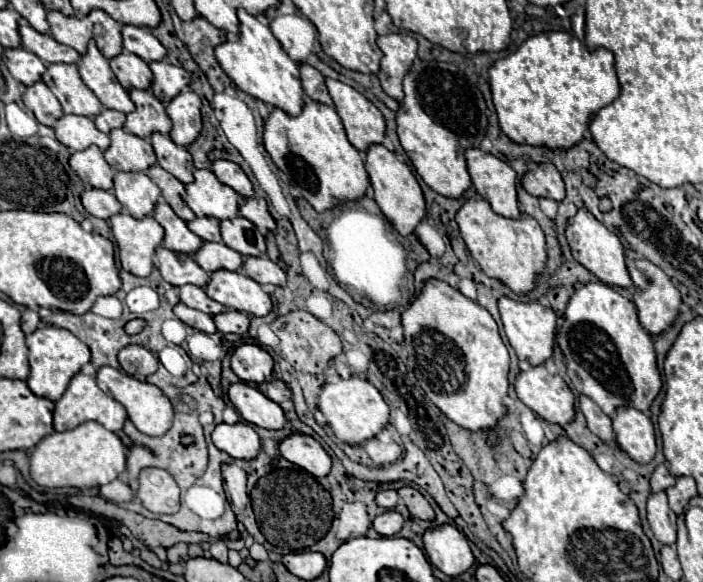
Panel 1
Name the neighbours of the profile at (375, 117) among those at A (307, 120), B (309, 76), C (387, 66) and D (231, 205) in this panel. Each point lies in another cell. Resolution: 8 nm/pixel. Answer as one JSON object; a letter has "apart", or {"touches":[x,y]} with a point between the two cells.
{"A":{"touches":[345,133]},"B":{"touches":[328,91]},"C":"apart","D":"apart"}

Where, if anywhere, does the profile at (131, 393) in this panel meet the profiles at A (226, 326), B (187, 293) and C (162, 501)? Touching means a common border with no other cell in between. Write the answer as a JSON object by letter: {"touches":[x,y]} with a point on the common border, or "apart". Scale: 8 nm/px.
{"A":"apart","B":"apart","C":"apart"}

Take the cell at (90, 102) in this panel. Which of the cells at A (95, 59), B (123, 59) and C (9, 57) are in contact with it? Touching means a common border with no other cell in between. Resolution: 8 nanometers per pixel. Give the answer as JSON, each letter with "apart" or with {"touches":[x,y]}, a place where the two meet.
{"A":{"touches":[88,88]},"B":"apart","C":{"touches":[43,73]}}

